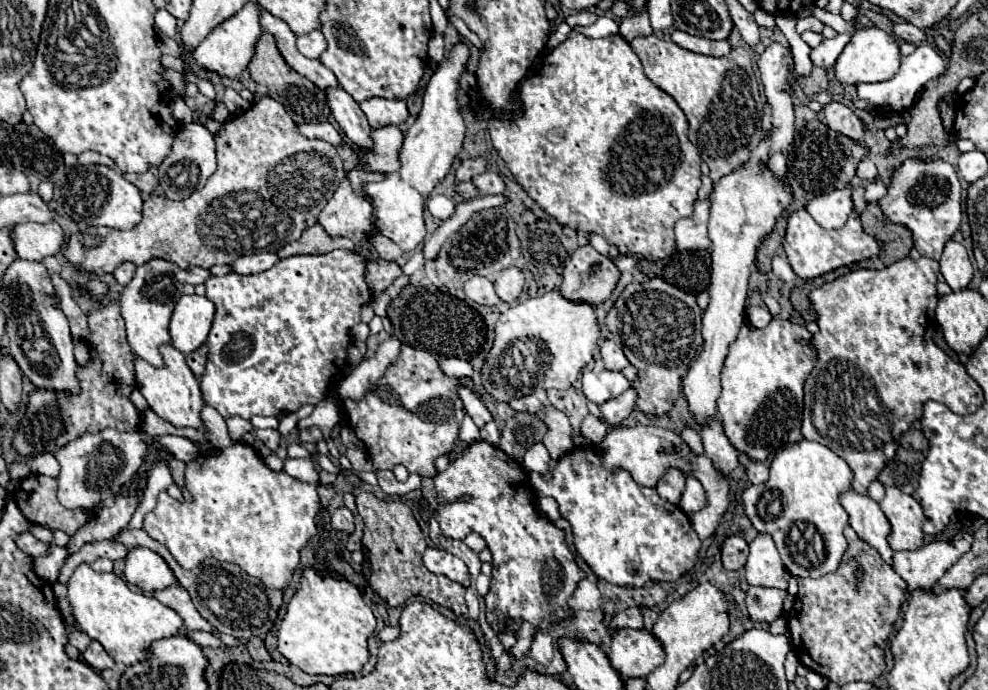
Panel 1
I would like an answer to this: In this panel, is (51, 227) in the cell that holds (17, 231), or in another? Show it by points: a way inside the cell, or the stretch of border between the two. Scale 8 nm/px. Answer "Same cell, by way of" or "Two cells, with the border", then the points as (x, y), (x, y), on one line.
Same cell, by way of (34, 234)

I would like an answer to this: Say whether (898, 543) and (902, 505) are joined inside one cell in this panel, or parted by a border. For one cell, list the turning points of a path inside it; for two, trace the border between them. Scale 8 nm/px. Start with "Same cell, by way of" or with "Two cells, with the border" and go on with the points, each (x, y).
Same cell, by way of (901, 524)

